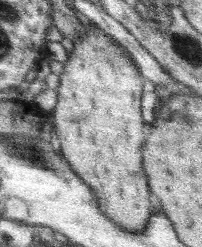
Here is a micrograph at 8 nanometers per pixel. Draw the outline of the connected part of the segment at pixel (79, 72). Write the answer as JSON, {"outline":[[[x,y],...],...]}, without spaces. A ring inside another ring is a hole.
{"outline":[[[98,27],[86,29],[83,35],[73,42],[72,51],[68,55],[68,60],[63,63],[64,70],[60,74],[60,82],[57,89],[58,100],[55,107],[52,110],[54,115],[54,128],[56,128],[56,134],[60,136],[60,150],[62,150],[62,156],[72,164],[72,168],[76,168],[76,174],[95,192],[97,199],[99,200],[99,207],[107,214],[110,220],[113,220],[121,227],[128,229],[129,231],[144,231],[147,226],[144,226],[148,222],[148,218],[152,216],[152,208],[150,208],[150,202],[148,202],[148,182],[146,182],[146,176],[142,172],[142,146],[144,146],[144,136],[142,136],[142,130],[144,130],[144,123],[142,122],[142,110],[140,110],[140,98],[142,98],[142,76],[140,71],[133,60],[130,60],[128,56],[120,48],[119,42],[114,40],[107,32],[104,32]]]}

